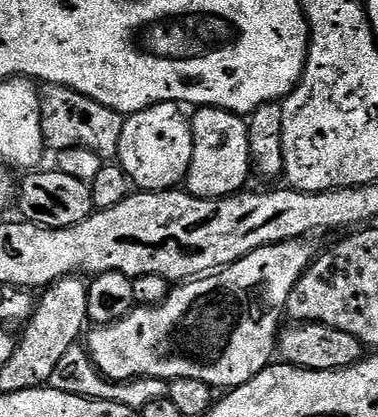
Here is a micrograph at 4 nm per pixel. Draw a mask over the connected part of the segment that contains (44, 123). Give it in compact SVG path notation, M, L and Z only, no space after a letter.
M45 84L40 91L42 98L41 129L49 150L60 152L70 148L86 148L98 154L102 159L117 156L120 134L125 118L115 109L104 107L79 92L63 85Z

